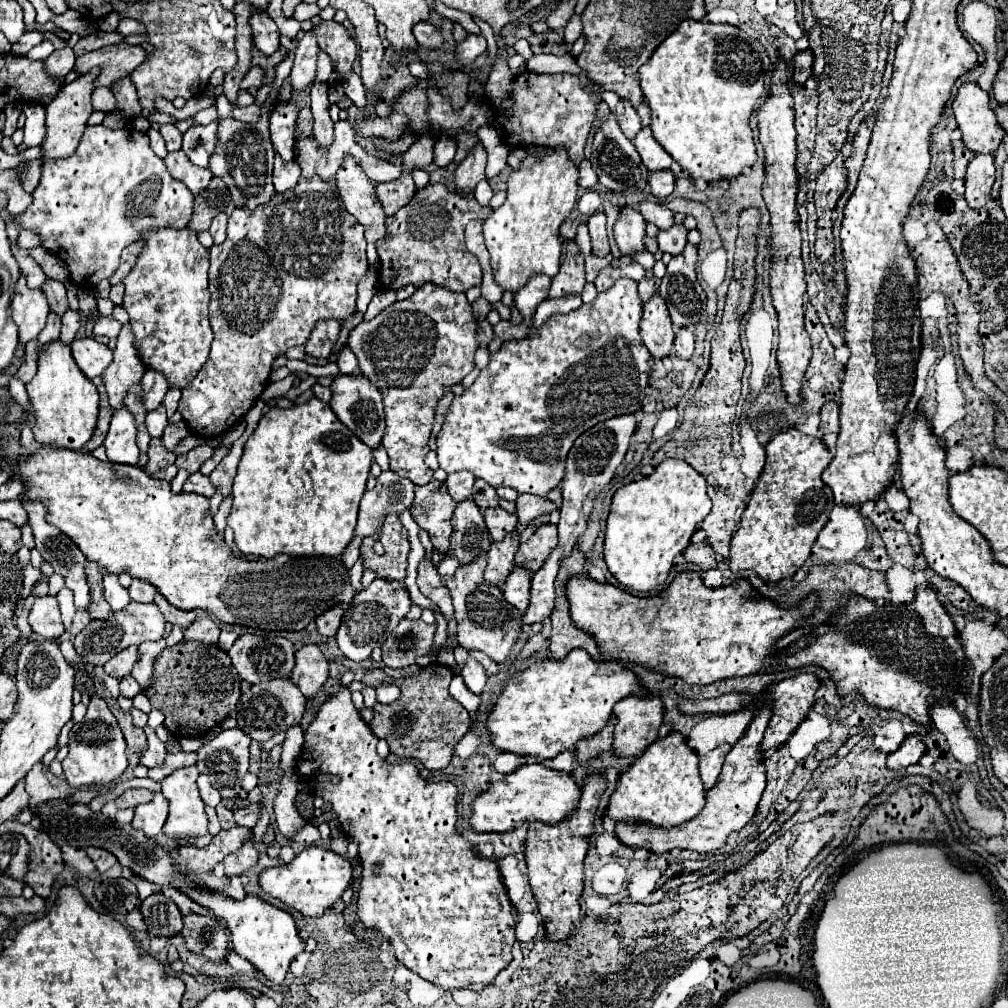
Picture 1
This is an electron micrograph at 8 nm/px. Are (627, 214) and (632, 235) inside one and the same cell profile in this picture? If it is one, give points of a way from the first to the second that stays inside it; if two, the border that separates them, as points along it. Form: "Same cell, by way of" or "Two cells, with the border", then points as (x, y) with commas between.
Same cell, by way of (635, 224)

